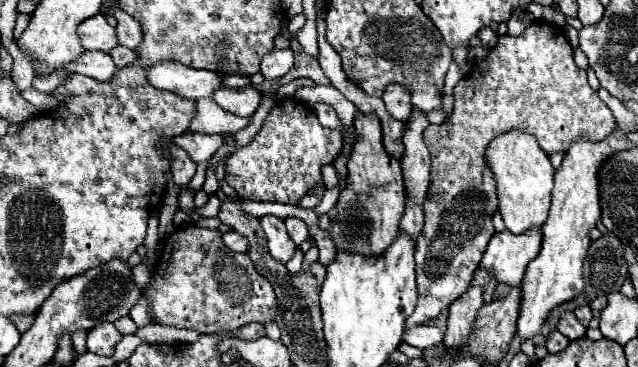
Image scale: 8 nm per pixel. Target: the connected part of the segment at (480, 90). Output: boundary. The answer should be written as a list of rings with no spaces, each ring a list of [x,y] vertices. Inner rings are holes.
[[[535,22],[521,36],[509,36],[509,34],[499,36],[497,46],[489,50],[489,56],[455,86],[455,110],[451,112],[449,120],[443,122],[441,126],[429,126],[425,130],[423,140],[431,152],[431,186],[425,202],[425,226],[415,246],[419,300],[413,314],[405,320],[407,330],[413,326],[427,324],[429,320],[447,312],[447,308],[471,284],[473,274],[481,262],[481,256],[491,236],[495,234],[493,214],[499,208],[495,174],[487,166],[485,150],[491,140],[511,130],[533,134],[541,150],[547,152],[549,156],[555,152],[565,154],[569,146],[581,136],[587,136],[591,142],[601,142],[615,130],[615,116],[605,106],[605,102],[597,96],[597,92],[589,86],[587,72],[577,68],[573,60],[573,48],[565,38],[563,28],[559,26]]]

